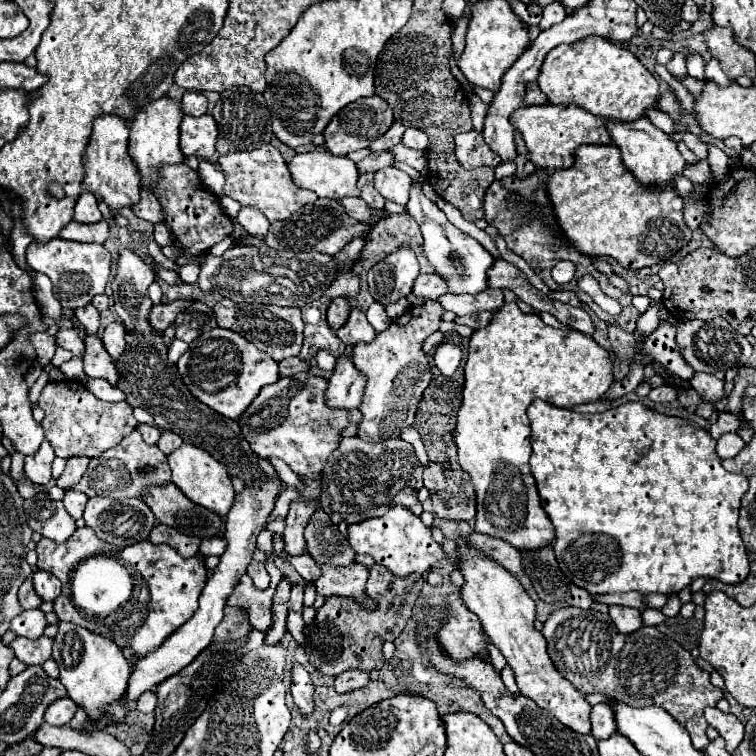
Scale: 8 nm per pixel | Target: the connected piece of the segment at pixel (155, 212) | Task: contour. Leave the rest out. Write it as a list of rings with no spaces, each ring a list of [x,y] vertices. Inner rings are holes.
[[[141,191],[141,199],[139,199],[139,203],[135,203],[135,207],[131,211],[139,219],[145,219],[149,223],[161,223],[163,221],[163,209],[161,209],[157,197],[151,195],[151,191]]]

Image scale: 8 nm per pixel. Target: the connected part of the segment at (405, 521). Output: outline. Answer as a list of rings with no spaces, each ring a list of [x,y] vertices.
[[[395,505],[387,511],[387,515],[377,519],[367,519],[363,523],[355,523],[349,527],[349,543],[357,553],[371,555],[375,563],[387,567],[397,577],[407,577],[409,573],[423,573],[433,563],[445,557],[441,545],[437,545],[431,537],[431,531],[415,517],[407,507]]]

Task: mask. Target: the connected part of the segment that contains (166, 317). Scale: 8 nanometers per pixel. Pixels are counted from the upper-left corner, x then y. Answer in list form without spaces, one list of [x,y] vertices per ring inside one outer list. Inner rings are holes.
[[[178,299],[168,304],[153,305],[151,307],[151,315],[147,319],[151,319],[151,327],[155,327],[155,331],[163,333],[175,321],[177,315],[185,307],[189,307],[189,303],[193,303],[193,301]]]

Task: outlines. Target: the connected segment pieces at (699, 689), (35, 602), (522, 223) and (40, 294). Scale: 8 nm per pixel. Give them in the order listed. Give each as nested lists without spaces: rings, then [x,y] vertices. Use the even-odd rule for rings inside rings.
[[[565,607],[549,615],[541,629],[547,639],[549,657],[557,671],[573,683],[581,693],[603,693],[631,707],[655,705],[677,719],[691,735],[693,747],[703,751],[709,743],[703,719],[705,707],[715,707],[723,691],[711,685],[709,673],[703,671],[693,655],[673,639],[659,633],[655,627],[641,627],[635,633],[623,635],[611,623],[607,613],[593,609],[581,611]]]
[[[25,579],[23,585],[19,587],[19,603],[23,609],[39,609],[39,605],[43,603],[43,599],[39,599],[39,595],[35,595],[31,579]]]
[[[537,169],[531,177],[525,177],[525,179],[519,179],[519,177],[505,177],[505,179],[501,179],[501,181],[493,181],[491,187],[489,187],[487,193],[485,193],[485,203],[483,203],[483,213],[485,213],[485,217],[483,217],[483,219],[499,231],[499,235],[501,235],[501,237],[505,239],[505,243],[507,243],[507,249],[513,251],[515,255],[523,257],[523,259],[531,265],[531,269],[543,279],[543,283],[545,283],[549,289],[553,289],[553,291],[559,291],[559,289],[573,291],[573,293],[577,293],[577,297],[579,297],[583,303],[587,303],[587,305],[593,309],[593,313],[595,313],[599,319],[603,319],[603,321],[613,321],[615,325],[623,327],[623,329],[629,331],[629,333],[635,331],[637,319],[639,319],[639,311],[633,307],[631,295],[627,295],[627,293],[619,291],[617,287],[609,285],[609,283],[607,283],[607,277],[605,277],[603,273],[599,273],[599,271],[591,265],[591,257],[579,253],[579,251],[577,251],[575,247],[571,247],[567,241],[561,241],[561,239],[555,239],[555,237],[553,237],[553,233],[557,231],[557,221],[555,221],[555,215],[553,215],[553,205],[549,203],[547,191],[545,191],[547,177],[549,177],[549,171]],[[563,259],[575,263],[575,277],[573,277],[567,285],[557,285],[557,283],[553,281],[553,277],[551,277],[551,269],[553,269],[559,261],[563,261]],[[583,275],[595,277],[595,279],[599,281],[601,291],[603,291],[605,295],[609,295],[609,297],[613,297],[613,299],[619,301],[619,305],[621,305],[619,317],[611,317],[609,313],[603,313],[603,311],[595,305],[595,301],[593,301],[591,297],[587,297],[587,293],[583,293],[583,291],[579,289],[577,281],[579,281]]]
[[[37,273],[33,277],[33,293],[35,293],[35,299],[37,299],[43,315],[53,317],[53,319],[61,317],[61,303],[55,299],[53,289],[51,289],[51,281],[45,275]]]

